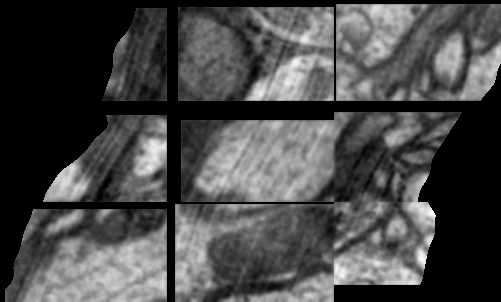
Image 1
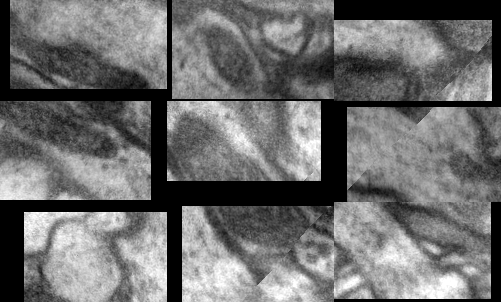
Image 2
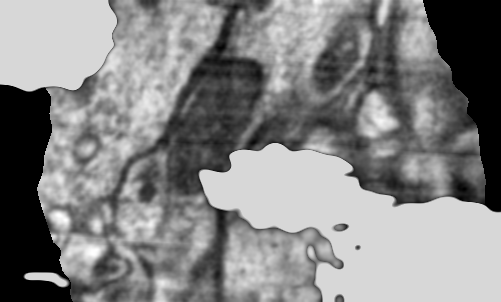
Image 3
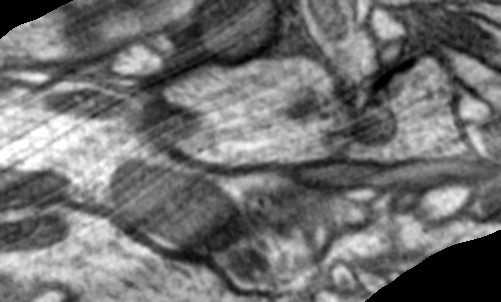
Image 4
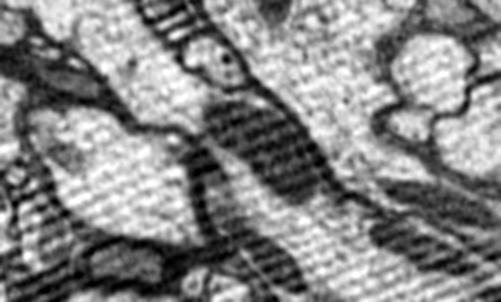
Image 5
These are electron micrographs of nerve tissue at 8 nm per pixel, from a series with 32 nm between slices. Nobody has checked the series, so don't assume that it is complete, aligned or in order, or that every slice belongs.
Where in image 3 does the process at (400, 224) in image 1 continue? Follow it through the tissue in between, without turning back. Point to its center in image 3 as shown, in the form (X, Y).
(95, 225)

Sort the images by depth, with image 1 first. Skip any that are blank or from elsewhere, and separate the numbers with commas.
1, 4, 3, 2, 5

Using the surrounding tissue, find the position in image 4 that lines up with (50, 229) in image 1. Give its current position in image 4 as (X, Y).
(9, 73)

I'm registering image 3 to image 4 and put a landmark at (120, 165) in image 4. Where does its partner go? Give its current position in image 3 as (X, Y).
(263, 70)

